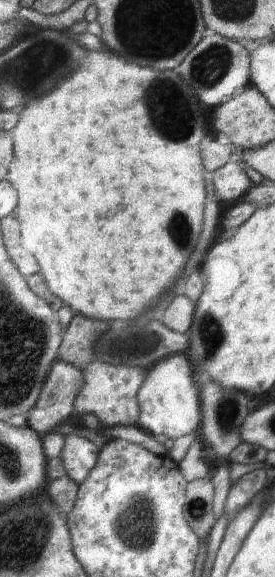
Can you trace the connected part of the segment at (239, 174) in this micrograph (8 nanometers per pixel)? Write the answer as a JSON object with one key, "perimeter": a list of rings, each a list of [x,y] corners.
{"perimeter":[[[228,161],[224,166],[209,173],[218,200],[224,200],[228,204],[242,200],[245,192],[253,186],[244,168],[241,161]]]}

